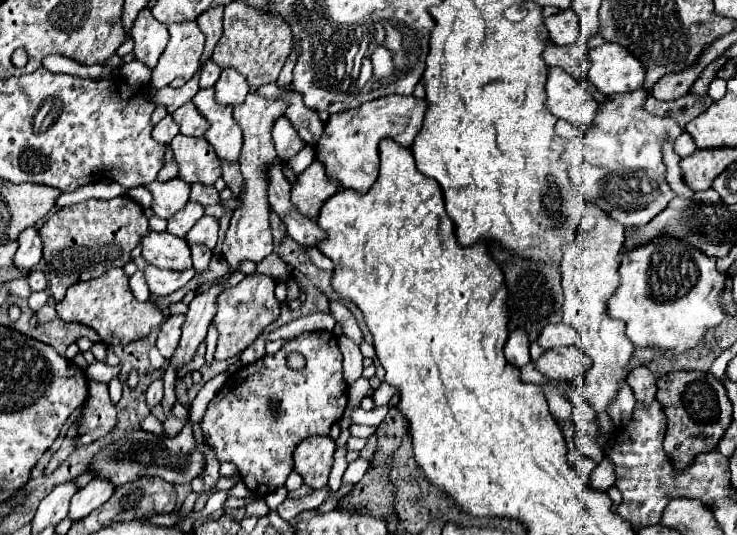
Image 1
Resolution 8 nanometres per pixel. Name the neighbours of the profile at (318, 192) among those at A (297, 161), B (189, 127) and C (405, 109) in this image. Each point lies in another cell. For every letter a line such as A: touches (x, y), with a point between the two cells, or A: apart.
A: touches (307, 167)
B: apart
C: touches (327, 175)

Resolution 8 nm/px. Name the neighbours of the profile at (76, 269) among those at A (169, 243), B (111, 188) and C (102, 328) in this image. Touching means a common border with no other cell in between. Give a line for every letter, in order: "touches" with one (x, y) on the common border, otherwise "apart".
A: touches (143, 236)
B: touches (95, 198)
C: touches (88, 280)

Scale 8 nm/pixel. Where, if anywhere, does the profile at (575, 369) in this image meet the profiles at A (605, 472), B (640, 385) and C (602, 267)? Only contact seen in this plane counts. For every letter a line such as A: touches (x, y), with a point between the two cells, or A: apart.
A: apart
B: apart
C: touches (589, 360)

